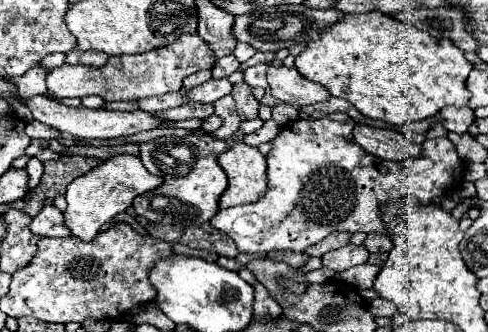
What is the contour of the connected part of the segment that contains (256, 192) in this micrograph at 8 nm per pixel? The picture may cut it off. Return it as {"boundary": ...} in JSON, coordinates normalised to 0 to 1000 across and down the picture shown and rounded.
{"boundary":[[[486,428],[445,482],[469,530],[469,560],[449,602],[453,633],[486,614],[514,614],[539,596],[547,578],[543,470],[527,446]]]}

